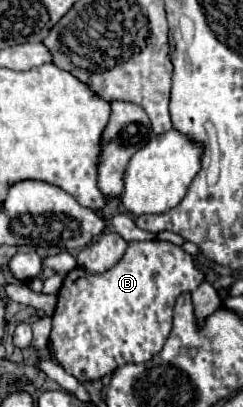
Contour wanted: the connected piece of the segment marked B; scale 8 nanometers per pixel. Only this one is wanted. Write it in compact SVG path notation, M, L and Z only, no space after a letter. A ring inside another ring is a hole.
M161 240L129 242L123 258L103 274L91 274L77 266L65 276L53 312L53 330L49 342L57 364L79 382L89 382L111 374L123 364L151 360L151 356L163 348L171 332L173 306L177 296L181 292L193 292L201 282L205 282L205 274L195 266L191 254L187 254L181 246Z

